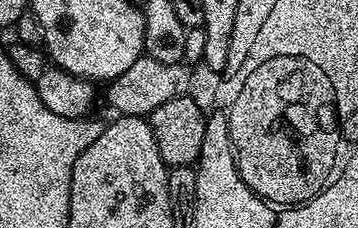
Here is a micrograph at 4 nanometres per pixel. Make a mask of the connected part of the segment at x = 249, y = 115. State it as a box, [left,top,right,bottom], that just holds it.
[225,80,341,207]

